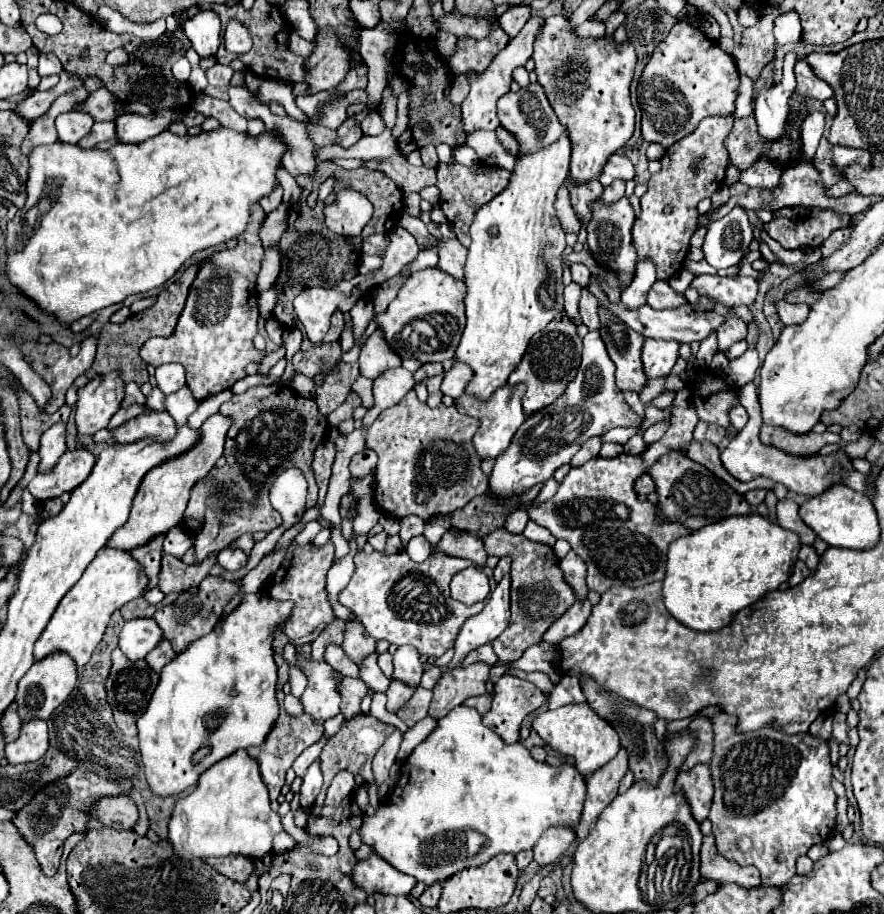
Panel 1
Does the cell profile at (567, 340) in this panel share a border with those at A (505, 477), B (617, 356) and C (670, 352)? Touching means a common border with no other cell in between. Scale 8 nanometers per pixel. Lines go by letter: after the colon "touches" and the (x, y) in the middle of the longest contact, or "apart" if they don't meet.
A: touches (567, 384)
B: apart
C: apart

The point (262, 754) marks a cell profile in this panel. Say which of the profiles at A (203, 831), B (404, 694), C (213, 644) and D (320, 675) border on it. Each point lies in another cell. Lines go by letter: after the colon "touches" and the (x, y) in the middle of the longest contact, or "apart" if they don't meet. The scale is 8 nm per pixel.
A: touches (259, 773)
B: apart
C: touches (277, 702)
D: touches (312, 719)

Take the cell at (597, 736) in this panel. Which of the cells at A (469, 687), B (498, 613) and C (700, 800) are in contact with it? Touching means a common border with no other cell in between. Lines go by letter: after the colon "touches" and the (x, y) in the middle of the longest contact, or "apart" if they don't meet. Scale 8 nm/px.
A: apart
B: apart
C: apart

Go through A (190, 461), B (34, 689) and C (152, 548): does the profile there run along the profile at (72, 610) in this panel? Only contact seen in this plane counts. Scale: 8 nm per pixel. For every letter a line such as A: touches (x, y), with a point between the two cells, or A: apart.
A: touches (118, 549)
B: touches (62, 652)
C: touches (142, 568)

